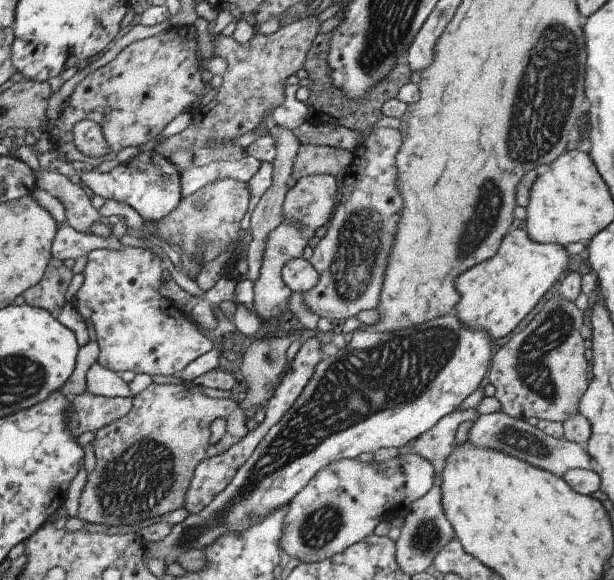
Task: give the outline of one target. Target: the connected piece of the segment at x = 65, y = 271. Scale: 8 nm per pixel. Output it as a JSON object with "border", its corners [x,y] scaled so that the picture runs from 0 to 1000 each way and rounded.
{"border":[[[83,445],[70,478],[37,507],[41,522],[83,540],[94,529],[103,531],[107,524],[106,503],[119,476],[103,450]]]}

